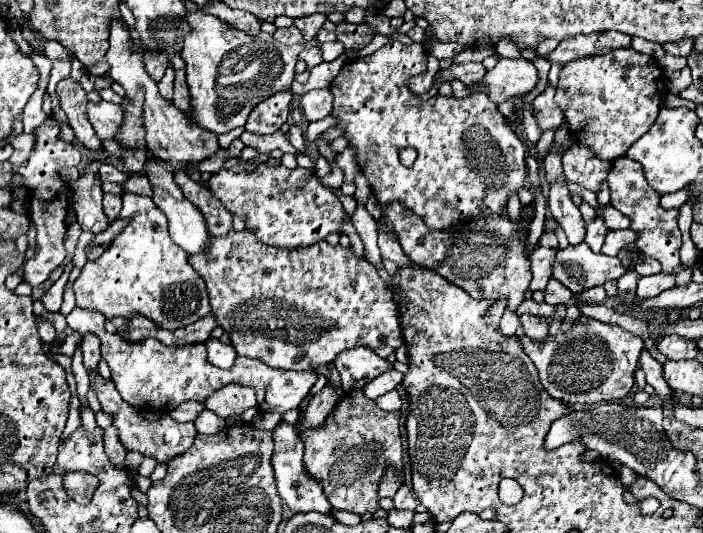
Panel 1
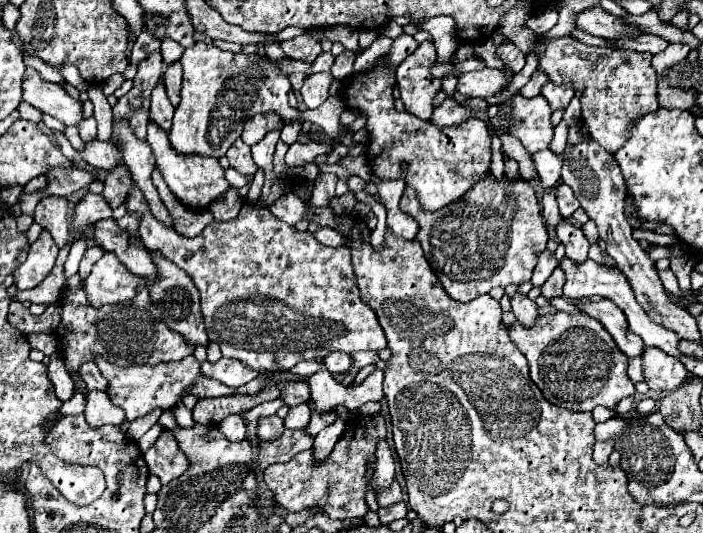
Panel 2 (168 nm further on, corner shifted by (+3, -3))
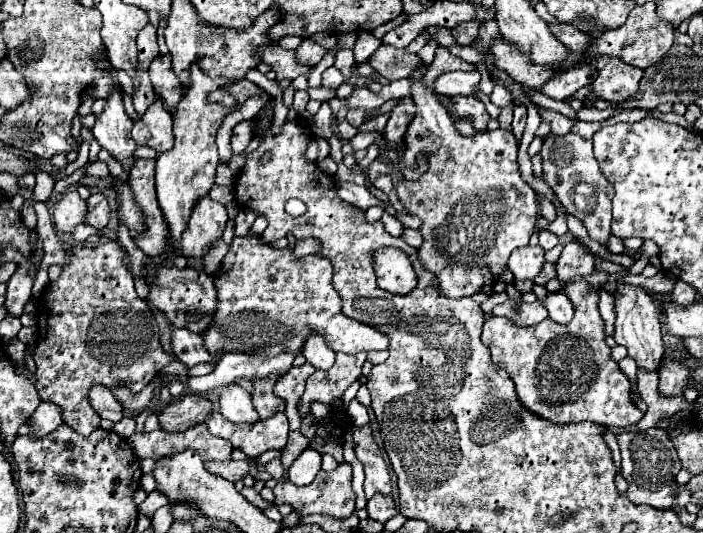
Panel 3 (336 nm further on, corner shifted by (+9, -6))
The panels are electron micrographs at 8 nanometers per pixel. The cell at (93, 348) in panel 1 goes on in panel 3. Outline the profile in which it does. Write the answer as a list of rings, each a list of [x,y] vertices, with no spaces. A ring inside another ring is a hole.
[[[93,386],[89,394],[89,402],[101,414],[101,418],[107,418],[111,422],[119,422],[125,416],[123,406],[117,402],[117,398],[109,390],[105,390],[105,386]]]

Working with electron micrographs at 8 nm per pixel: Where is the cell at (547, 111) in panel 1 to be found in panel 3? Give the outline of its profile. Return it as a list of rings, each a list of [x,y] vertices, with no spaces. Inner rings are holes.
[[[583,62],[583,66],[575,66],[571,70],[565,70],[563,74],[557,74],[555,78],[551,78],[541,92],[555,98],[555,100],[563,100],[571,94],[575,94],[579,88],[589,86],[593,82],[593,78],[597,78],[597,68],[591,66],[589,62]]]

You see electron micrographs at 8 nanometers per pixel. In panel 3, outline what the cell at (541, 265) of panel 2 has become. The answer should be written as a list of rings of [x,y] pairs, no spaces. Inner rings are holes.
[[[539,244],[517,248],[509,256],[509,270],[513,272],[513,276],[517,280],[525,280],[525,278],[533,280],[541,272],[541,266],[545,264],[543,254],[545,254],[545,250]]]

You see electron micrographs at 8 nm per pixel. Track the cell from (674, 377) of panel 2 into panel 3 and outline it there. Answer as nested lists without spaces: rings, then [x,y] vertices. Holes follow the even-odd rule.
[[[617,282],[615,288],[615,342],[629,350],[629,356],[637,362],[637,366],[647,370],[657,370],[663,358],[663,340],[661,340],[661,324],[655,300],[641,288],[625,282]]]

